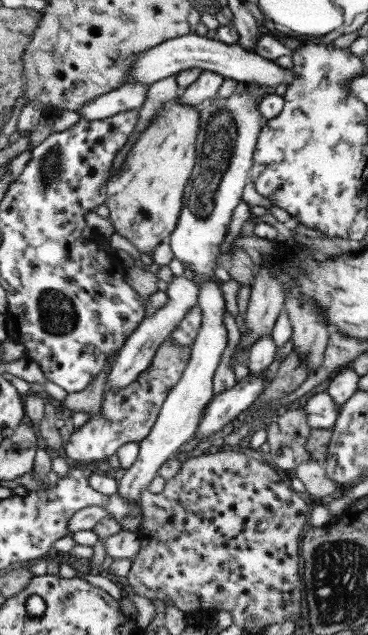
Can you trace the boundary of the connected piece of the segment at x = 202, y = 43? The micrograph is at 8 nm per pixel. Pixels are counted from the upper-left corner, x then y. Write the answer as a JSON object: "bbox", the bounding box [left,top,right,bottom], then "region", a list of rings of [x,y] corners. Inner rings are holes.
{"bbox":[124,33,296,91],"region":[[[197,33],[169,40],[159,47],[152,48],[151,51],[144,52],[138,62],[134,64],[132,74],[124,82],[140,81],[152,86],[162,79],[179,75],[181,72],[194,68],[202,68],[203,71],[212,70],[212,72],[222,74],[226,79],[234,79],[240,83],[258,82],[270,91],[276,89],[277,86],[282,86],[282,84],[292,86],[296,82],[296,72],[293,69],[282,68],[275,60],[268,59],[255,51],[249,51],[240,42],[235,45],[226,44],[217,38],[208,38],[206,35]]]}

